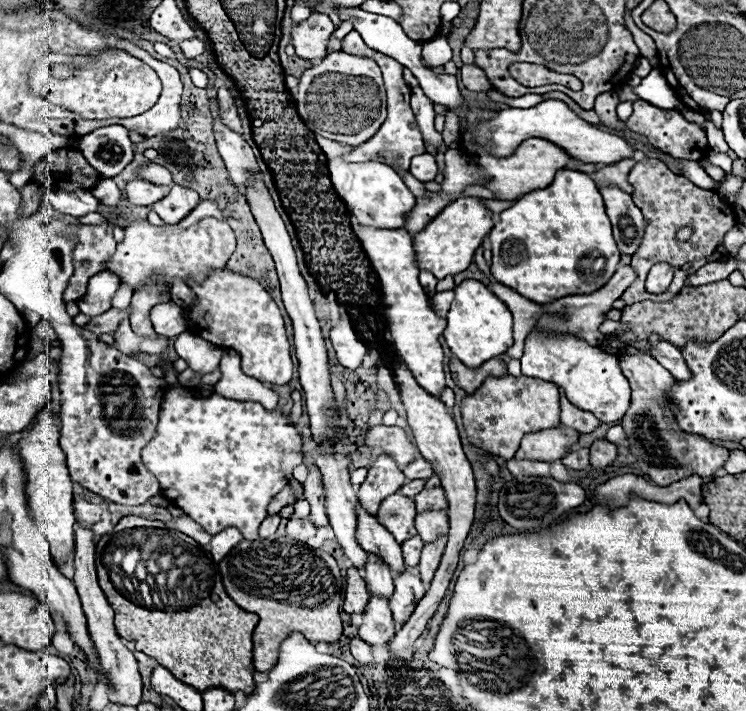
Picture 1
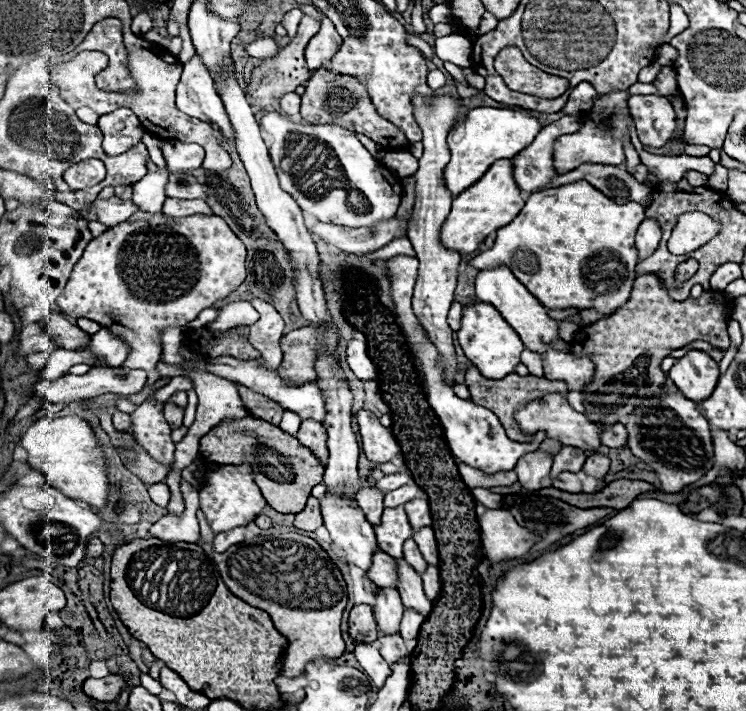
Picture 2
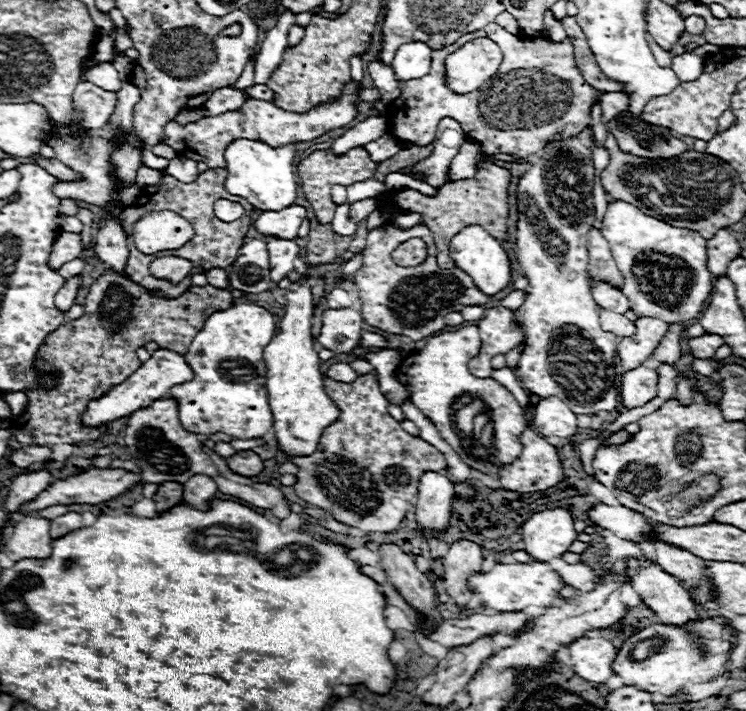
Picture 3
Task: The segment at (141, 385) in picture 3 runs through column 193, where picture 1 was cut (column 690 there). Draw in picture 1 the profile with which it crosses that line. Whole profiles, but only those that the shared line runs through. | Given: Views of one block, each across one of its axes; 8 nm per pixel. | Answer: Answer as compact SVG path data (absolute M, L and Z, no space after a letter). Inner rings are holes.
M660 340L656 346L650 346L652 356L676 378L676 380L690 380L692 374L684 362L684 356L680 352L680 348L672 346L670 342Z

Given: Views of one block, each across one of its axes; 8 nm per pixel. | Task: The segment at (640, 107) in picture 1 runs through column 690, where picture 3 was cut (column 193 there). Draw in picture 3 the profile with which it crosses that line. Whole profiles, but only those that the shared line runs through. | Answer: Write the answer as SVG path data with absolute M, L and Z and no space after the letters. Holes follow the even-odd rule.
M352 84L344 86L342 98L336 100L334 104L324 104L320 108L310 110L308 114L296 114L296 112L288 112L278 108L272 102L264 102L264 100L254 100L250 98L240 112L226 112L226 114L218 114L218 116L206 116L198 122L192 122L188 126L180 126L178 122L168 122L166 130L164 130L164 140L166 144L170 144L178 154L190 156L196 162L206 162L210 168L218 168L224 166L224 150L230 142L238 140L238 138L250 138L250 140L258 140L258 142L266 142L270 146L284 146L288 142L308 142L314 140L334 128L346 126L354 116L356 116L356 98L358 88Z

